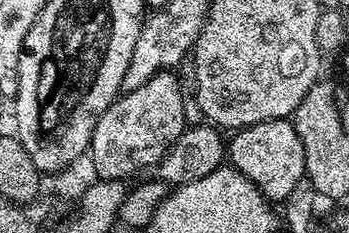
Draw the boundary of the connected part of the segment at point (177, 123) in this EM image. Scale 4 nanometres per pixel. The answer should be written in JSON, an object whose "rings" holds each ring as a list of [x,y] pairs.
{"rings":[[[161,71],[155,77],[151,77],[151,81],[147,81],[147,85],[139,85],[139,89],[134,91],[124,92],[120,97],[114,99],[111,106],[105,110],[103,117],[99,117],[99,121],[95,125],[95,133],[89,142],[89,149],[87,152],[88,158],[93,158],[93,167],[97,170],[95,173],[97,179],[119,179],[122,181],[129,181],[132,175],[137,175],[140,171],[156,168],[160,163],[161,158],[171,149],[174,141],[185,131],[187,120],[185,120],[185,95],[181,92],[181,83],[176,79],[176,74],[173,71]]]}

